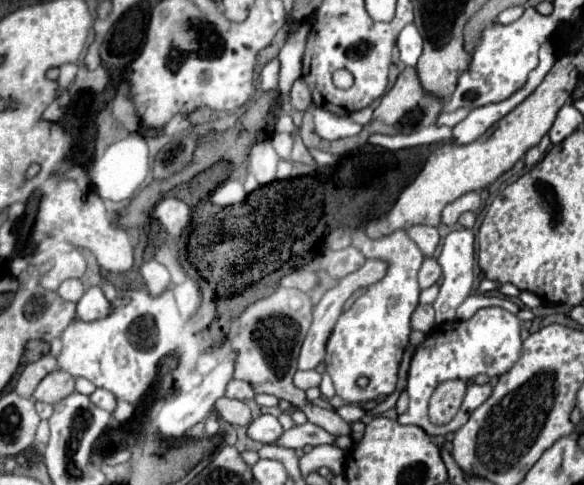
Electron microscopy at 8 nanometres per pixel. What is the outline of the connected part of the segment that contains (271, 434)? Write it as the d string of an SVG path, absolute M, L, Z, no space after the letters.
M263 414L247 426L247 436L261 444L277 442L281 434L283 434L283 426L279 424L275 414Z

